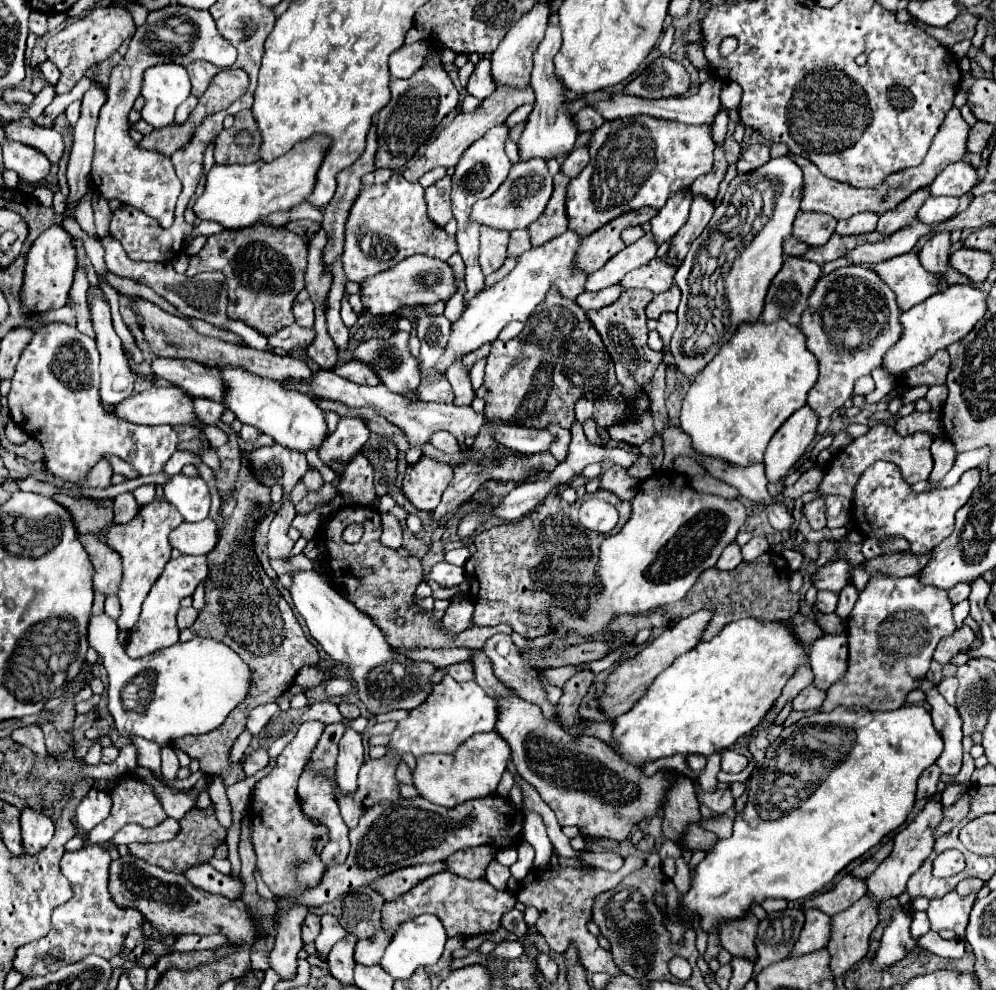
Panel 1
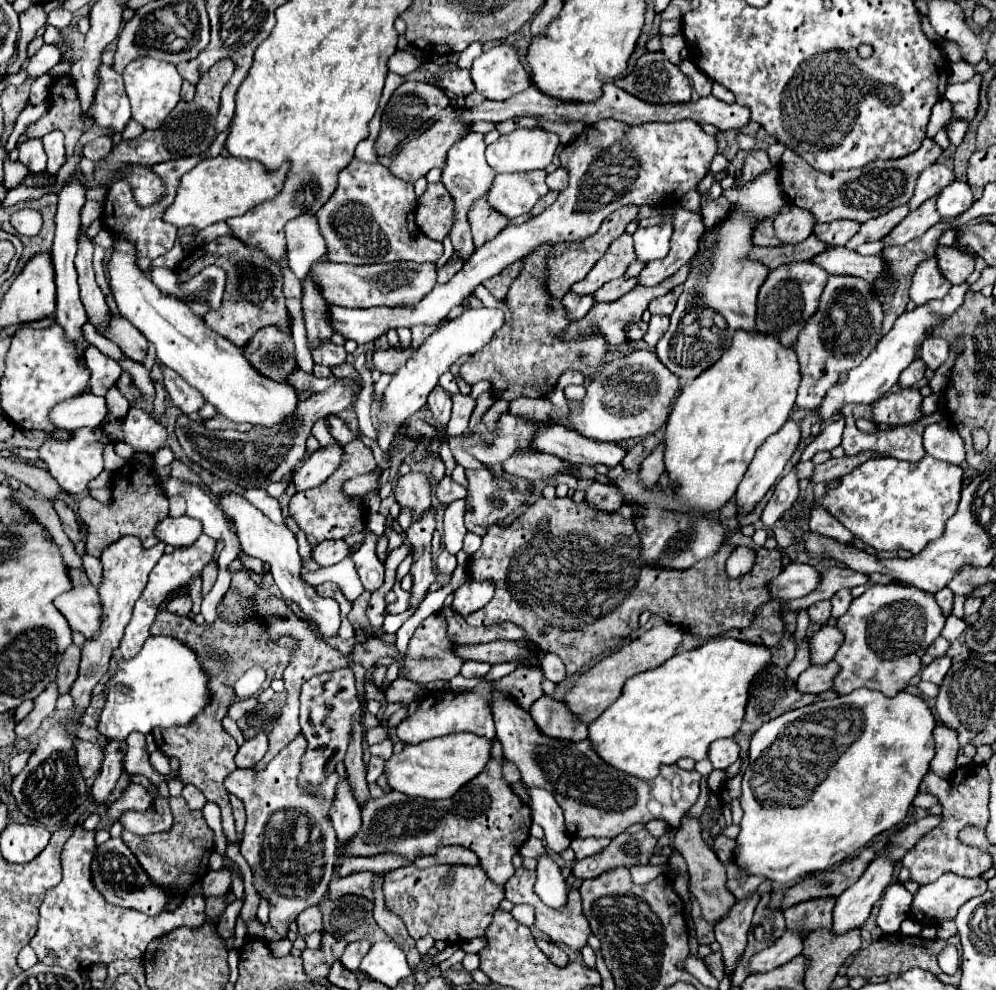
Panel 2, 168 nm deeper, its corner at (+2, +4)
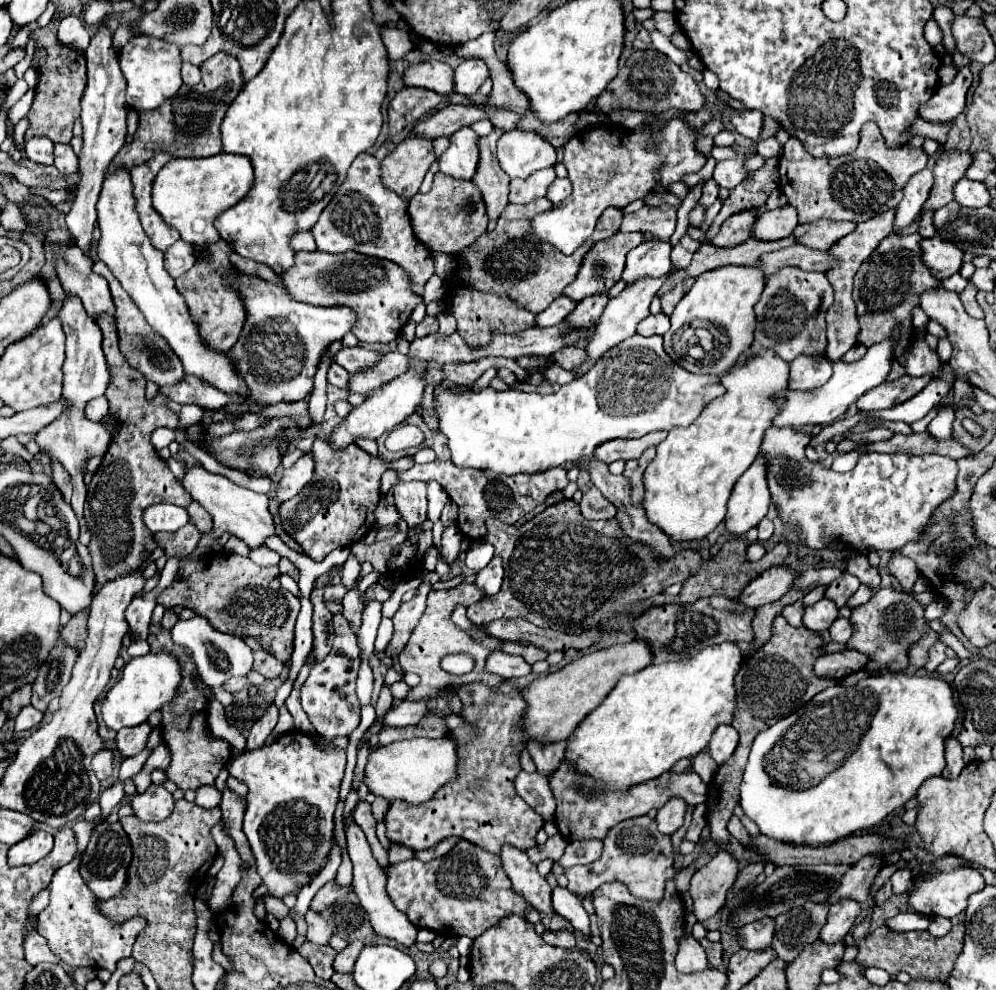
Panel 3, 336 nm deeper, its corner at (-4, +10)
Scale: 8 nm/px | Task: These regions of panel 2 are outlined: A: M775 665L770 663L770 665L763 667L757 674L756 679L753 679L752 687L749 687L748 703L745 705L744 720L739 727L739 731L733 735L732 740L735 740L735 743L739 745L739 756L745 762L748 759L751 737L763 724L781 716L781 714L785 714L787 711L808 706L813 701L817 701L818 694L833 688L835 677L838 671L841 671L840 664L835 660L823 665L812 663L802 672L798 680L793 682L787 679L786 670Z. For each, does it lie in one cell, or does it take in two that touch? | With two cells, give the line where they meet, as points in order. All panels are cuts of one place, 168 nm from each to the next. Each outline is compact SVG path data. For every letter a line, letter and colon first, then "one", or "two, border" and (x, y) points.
A: two, border (796, 682), (795, 685), (799, 691), (816, 695)

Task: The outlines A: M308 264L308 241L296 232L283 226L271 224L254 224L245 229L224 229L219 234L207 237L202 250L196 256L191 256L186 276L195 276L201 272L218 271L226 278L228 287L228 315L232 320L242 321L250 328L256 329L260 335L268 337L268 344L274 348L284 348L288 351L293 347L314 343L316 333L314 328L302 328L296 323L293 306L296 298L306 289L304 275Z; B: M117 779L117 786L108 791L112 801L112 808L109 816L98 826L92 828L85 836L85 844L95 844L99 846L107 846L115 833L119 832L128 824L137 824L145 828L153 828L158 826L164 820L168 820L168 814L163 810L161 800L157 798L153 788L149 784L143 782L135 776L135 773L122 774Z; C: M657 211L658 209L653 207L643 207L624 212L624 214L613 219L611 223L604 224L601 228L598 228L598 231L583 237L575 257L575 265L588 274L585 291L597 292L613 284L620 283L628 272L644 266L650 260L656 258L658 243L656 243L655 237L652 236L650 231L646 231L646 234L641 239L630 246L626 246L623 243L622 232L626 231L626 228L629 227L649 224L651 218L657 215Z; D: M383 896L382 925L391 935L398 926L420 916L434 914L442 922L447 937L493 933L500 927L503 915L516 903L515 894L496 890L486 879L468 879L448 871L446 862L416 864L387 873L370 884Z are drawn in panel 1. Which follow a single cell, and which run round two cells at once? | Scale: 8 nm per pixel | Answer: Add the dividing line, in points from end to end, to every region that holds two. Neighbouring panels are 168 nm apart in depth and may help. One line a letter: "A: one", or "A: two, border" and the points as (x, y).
A: two, border (295, 323), (281, 327), (268, 337)
B: one
C: two, border (626, 247), (607, 260), (588, 275)
D: two, border (447, 871), (434, 873), (419, 881), (399, 897), (385, 901)

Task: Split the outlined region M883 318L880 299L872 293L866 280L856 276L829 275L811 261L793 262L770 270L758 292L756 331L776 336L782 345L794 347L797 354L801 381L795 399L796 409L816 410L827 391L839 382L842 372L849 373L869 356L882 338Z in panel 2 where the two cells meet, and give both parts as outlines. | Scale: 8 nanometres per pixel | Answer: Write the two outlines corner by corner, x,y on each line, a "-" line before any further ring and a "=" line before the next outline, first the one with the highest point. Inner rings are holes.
811,261
793,262
770,270
758,292
756,331
776,336
782,345
794,347
806,321
817,312
828,278
829,274
=
829,275
817,312
806,321
794,344
801,374
796,409
816,410
827,391
839,382
842,372
849,373
869,356
882,338
883,318
880,299
872,293
866,280
856,276

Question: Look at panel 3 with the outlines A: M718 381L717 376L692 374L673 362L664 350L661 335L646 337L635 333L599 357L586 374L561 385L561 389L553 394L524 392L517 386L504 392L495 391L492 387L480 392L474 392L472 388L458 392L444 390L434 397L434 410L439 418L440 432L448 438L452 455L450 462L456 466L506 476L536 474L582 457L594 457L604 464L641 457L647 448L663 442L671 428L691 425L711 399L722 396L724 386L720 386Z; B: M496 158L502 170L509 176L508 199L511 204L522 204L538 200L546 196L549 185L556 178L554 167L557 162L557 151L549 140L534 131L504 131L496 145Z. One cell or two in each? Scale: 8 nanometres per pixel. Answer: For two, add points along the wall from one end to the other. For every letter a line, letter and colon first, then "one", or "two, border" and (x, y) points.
A: two, border (667, 431), (656, 430), (636, 438), (617, 437), (602, 441), (594, 448), (594, 456)
B: two, border (553, 167), (544, 167), (537, 169), (526, 177), (512, 177), (510, 179)

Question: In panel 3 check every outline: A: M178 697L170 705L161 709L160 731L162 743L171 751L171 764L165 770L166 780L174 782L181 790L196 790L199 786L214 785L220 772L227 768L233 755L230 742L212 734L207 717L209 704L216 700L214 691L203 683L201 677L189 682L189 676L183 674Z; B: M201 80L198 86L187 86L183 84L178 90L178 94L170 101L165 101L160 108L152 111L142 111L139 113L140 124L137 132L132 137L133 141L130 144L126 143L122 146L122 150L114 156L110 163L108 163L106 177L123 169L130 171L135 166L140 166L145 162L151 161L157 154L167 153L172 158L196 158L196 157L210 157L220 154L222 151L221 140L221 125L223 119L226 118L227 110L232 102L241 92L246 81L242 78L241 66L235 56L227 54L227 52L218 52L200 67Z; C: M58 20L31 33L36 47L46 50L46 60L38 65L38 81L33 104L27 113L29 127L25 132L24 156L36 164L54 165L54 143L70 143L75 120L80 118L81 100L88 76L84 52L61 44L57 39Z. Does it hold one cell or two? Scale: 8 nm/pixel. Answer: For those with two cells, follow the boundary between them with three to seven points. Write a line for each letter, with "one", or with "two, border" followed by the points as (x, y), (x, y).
A: one
B: one
C: two, border (26, 139), (36, 135), (43, 135), (48, 137), (53, 143)

